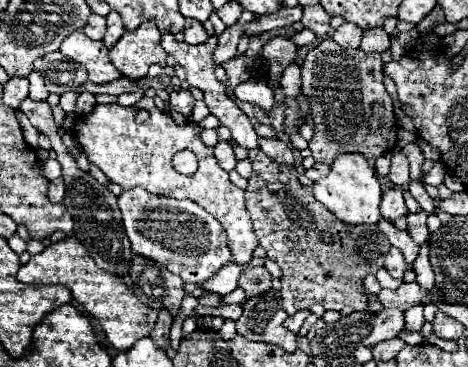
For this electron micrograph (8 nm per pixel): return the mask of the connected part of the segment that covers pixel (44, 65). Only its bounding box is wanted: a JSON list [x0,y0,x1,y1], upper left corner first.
[33,53,87,95]

